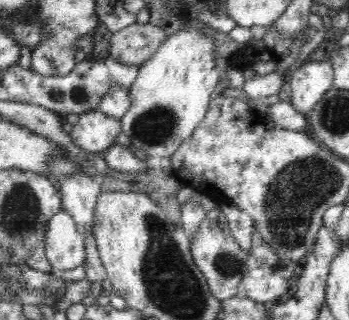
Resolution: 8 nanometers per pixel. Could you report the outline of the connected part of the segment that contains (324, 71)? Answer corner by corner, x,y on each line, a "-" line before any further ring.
330,60
305,63
286,77
289,100
298,112
308,115
324,95
333,89
333,64

